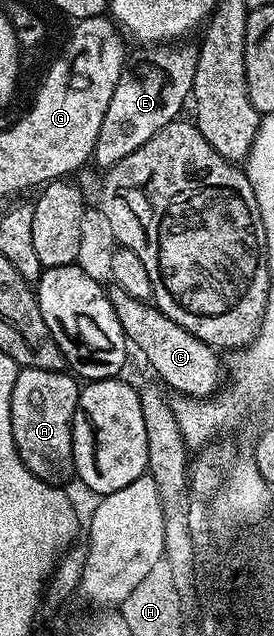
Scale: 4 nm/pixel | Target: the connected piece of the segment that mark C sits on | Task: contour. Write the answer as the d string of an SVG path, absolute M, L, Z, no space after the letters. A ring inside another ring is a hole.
M115 285L107 288L108 300L114 305L114 313L118 313L118 325L122 325L124 335L129 344L144 354L144 359L156 370L156 375L168 387L184 397L213 396L222 379L222 359L219 359L217 348L203 343L194 333L182 329L166 313L159 311L151 302L130 297L126 289Z

